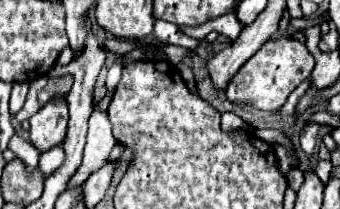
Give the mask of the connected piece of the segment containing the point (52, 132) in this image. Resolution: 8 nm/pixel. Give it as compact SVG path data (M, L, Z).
M49 100L35 116L31 116L29 140L39 152L47 152L49 148L63 144L67 132L67 102L65 100Z

